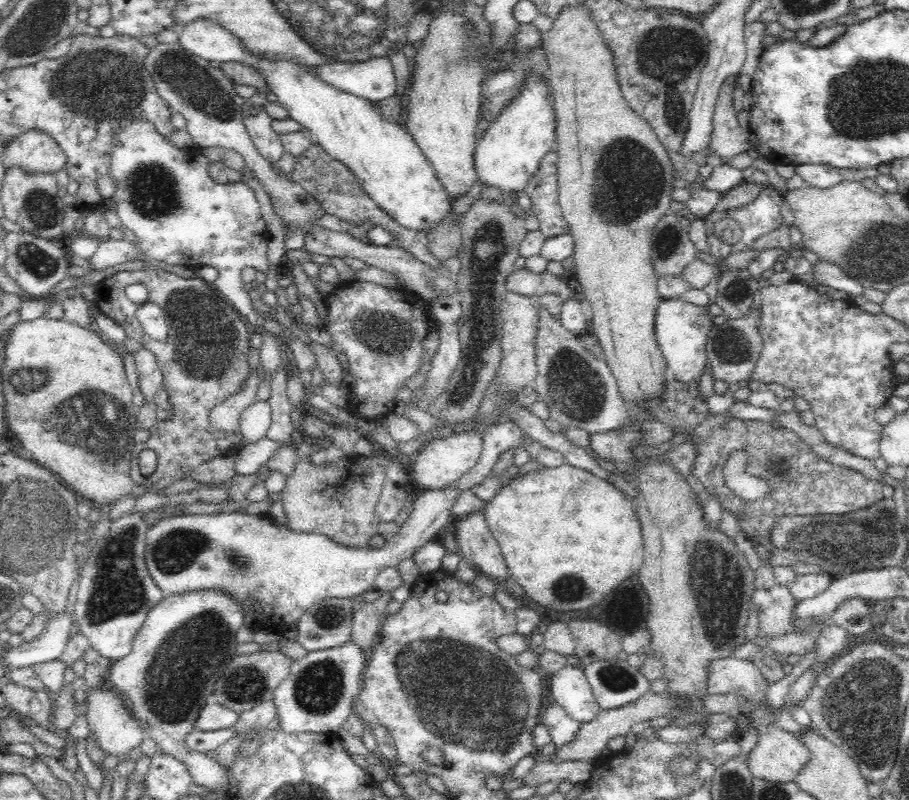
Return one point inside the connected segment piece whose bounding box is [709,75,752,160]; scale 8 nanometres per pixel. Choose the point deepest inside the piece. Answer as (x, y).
(728, 139)

